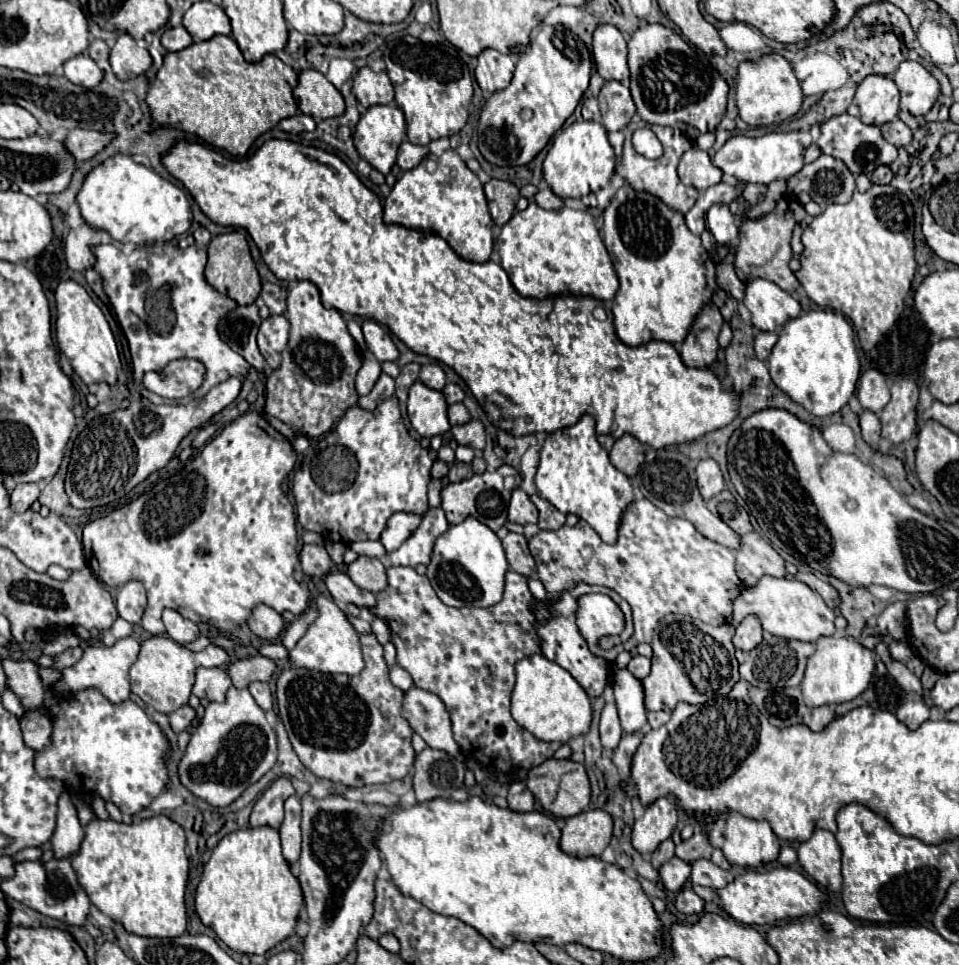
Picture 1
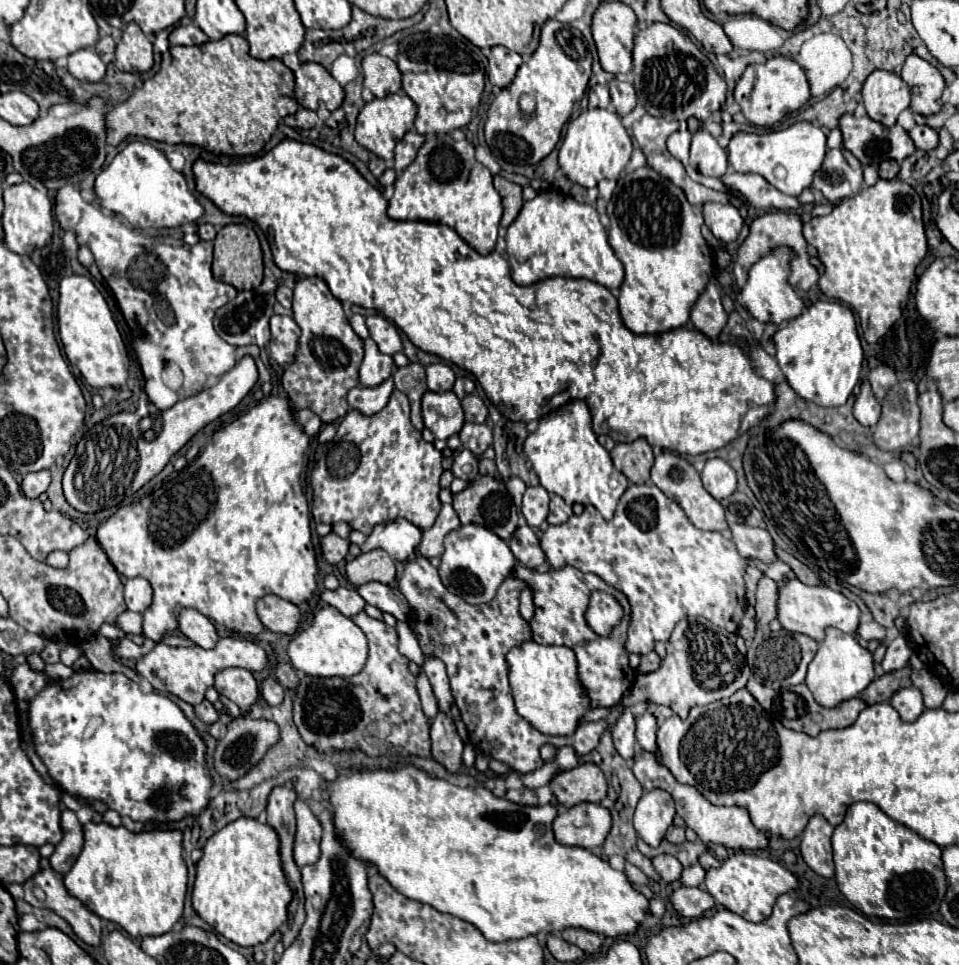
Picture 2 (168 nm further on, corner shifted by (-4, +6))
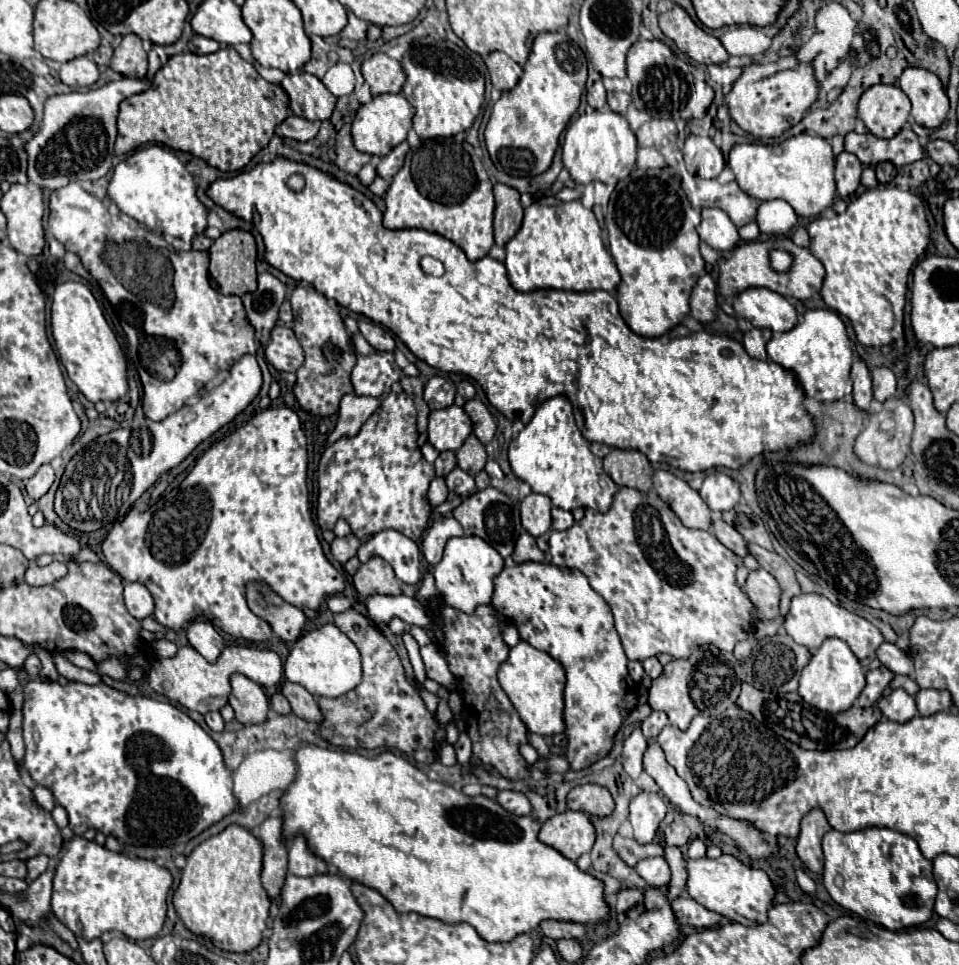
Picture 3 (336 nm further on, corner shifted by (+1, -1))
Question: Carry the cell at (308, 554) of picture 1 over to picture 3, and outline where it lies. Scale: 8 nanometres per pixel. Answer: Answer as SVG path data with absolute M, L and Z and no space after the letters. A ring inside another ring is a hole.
M349 534L349 536L345 536L345 538L335 538L335 540L331 542L331 556L333 556L337 562L345 564L351 556L357 554L357 548L359 548L359 540L357 540L353 534Z

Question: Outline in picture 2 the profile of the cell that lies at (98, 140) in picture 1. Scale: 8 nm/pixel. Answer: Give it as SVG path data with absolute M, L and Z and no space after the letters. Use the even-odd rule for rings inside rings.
M226 35L220 41L204 45L176 45L162 55L160 71L142 83L124 103L110 109L106 121L106 139L110 145L120 145L128 137L146 137L164 143L186 143L202 147L214 155L246 157L256 155L286 115L294 115L298 103L294 99L294 73L278 59L260 61L250 57L248 41L242 35Z

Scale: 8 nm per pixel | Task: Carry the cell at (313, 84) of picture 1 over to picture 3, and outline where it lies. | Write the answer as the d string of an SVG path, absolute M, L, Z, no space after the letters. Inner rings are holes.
M307 72L287 74L281 82L285 92L289 94L289 106L293 114L303 116L307 120L327 120L333 114L337 98L325 90L325 84Z

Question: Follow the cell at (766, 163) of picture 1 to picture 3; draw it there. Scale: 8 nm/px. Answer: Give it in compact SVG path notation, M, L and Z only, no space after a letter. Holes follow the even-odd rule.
M797 134L781 144L735 144L729 152L729 168L735 172L737 184L741 190L757 200L775 200L781 198L793 206L797 216L817 216L825 208L829 208L835 200L835 180L833 180L835 154L831 152L831 144L825 138L817 138L811 134Z

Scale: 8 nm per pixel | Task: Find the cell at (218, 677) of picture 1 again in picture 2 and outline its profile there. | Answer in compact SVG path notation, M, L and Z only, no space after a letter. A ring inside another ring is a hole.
M230 667L216 675L216 691L240 707L240 715L248 715L258 701L258 683L254 675L240 667Z

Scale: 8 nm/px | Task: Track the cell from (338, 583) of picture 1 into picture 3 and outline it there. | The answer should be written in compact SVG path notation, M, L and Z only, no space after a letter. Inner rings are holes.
M405 594L399 596L369 596L365 600L369 618L375 624L387 624L391 618L401 618L407 624L415 624L421 628L427 628L431 618L427 614L427 610L421 606L419 600L409 598Z

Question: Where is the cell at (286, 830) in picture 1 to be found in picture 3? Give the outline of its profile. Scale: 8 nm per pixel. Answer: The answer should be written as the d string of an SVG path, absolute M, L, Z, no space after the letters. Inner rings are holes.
M295 834L289 844L289 874L295 876L315 876L325 874L329 868L325 860L311 852L305 834Z

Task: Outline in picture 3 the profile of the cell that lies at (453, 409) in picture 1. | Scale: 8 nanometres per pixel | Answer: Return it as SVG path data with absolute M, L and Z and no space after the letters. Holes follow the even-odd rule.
M473 398L469 402L465 402L463 410L469 414L471 418L471 424L473 424L473 434L483 442L483 444L489 444L493 434L495 434L495 420L491 416L491 412L487 410L487 406Z

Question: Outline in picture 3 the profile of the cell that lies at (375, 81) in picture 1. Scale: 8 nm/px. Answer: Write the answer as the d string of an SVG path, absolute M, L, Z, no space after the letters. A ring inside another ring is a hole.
M373 54L369 60L363 62L361 74L371 88L373 96L379 94L399 94L405 82L405 72L401 64L387 54Z

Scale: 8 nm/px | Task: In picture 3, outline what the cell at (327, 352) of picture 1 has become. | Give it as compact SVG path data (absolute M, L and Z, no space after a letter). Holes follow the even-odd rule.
M299 284L289 300L293 306L293 332L305 352L305 362L297 370L297 382L293 386L293 394L303 410L319 418L319 424L325 424L325 418L339 412L341 398L353 392L353 384L349 378L357 362L355 346L337 308L333 308L327 302L327 298L319 294L313 286Z

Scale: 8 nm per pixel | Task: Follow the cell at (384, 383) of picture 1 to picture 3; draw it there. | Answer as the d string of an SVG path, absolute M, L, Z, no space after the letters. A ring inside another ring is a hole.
M345 394L341 398L341 408L339 408L339 422L328 436L328 445L343 436L353 436L361 430L361 426L367 422L367 418L381 406L379 398L371 396L355 396L355 394Z

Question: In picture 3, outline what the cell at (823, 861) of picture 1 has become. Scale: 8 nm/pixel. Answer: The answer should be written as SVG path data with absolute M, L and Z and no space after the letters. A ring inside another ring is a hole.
M811 810L801 822L801 834L797 838L797 856L815 874L823 872L821 838L829 828L831 826L821 810Z

